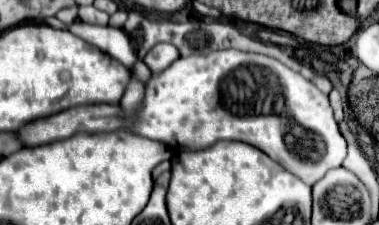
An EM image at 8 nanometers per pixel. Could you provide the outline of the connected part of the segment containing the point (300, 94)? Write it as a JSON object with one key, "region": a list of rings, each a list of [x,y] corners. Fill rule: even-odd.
{"region":[[[236,49],[212,51],[208,55],[180,57],[166,71],[152,75],[152,79],[146,85],[146,97],[142,109],[138,111],[138,121],[128,121],[120,105],[84,105],[84,107],[72,107],[68,111],[60,111],[60,115],[52,115],[48,119],[36,119],[36,123],[26,123],[24,127],[20,127],[20,131],[16,131],[16,137],[24,147],[36,147],[36,145],[68,139],[80,131],[102,133],[102,131],[116,131],[116,129],[128,129],[132,133],[162,141],[168,147],[178,147],[182,151],[206,149],[222,139],[244,141],[264,151],[270,159],[280,163],[286,171],[290,171],[292,175],[296,175],[308,185],[314,185],[330,169],[340,167],[346,157],[346,139],[342,137],[338,123],[334,121],[328,97],[320,93],[312,81],[304,79],[300,73],[288,69],[286,65],[282,65],[272,57],[258,55],[258,53],[244,53]],[[274,107],[280,107],[280,115],[274,113]]]}

